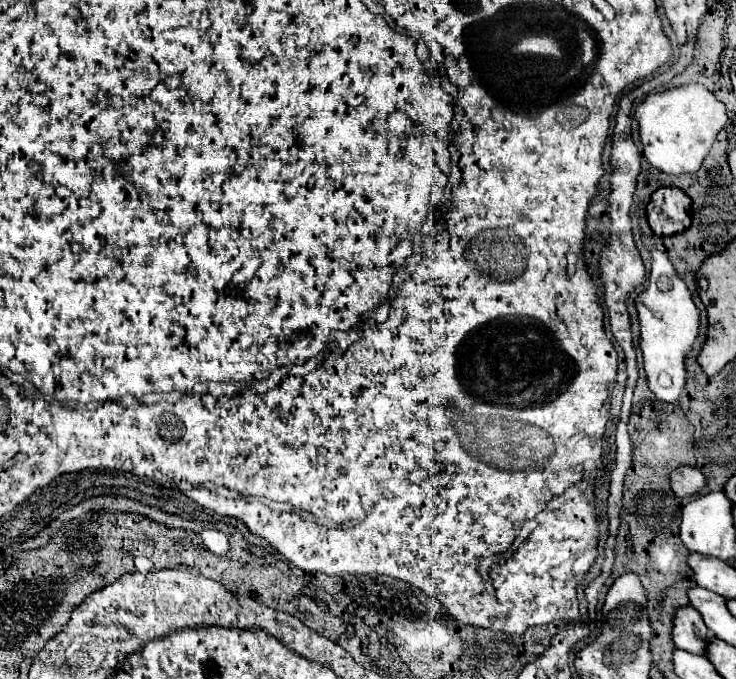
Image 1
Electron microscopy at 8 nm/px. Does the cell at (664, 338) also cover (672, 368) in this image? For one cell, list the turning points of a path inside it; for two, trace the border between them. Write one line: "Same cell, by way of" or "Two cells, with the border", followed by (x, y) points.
Same cell, by way of (661, 354)

